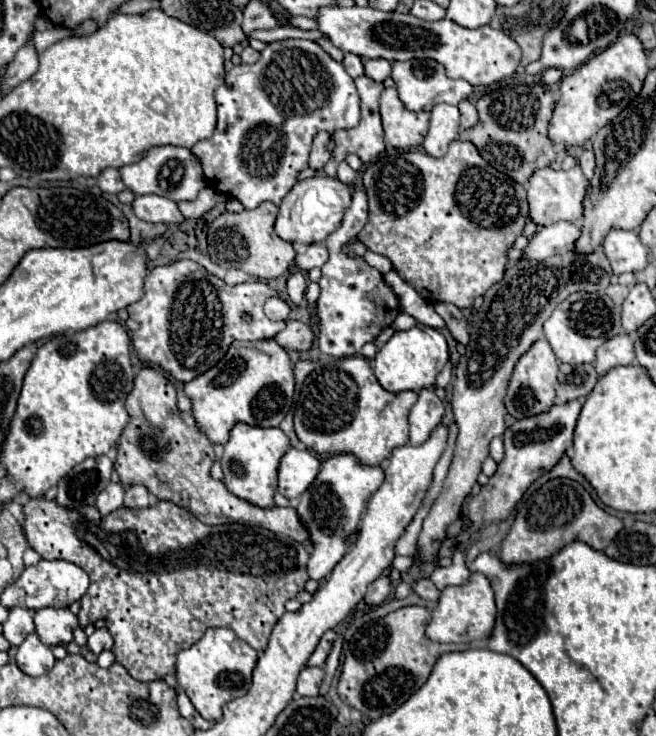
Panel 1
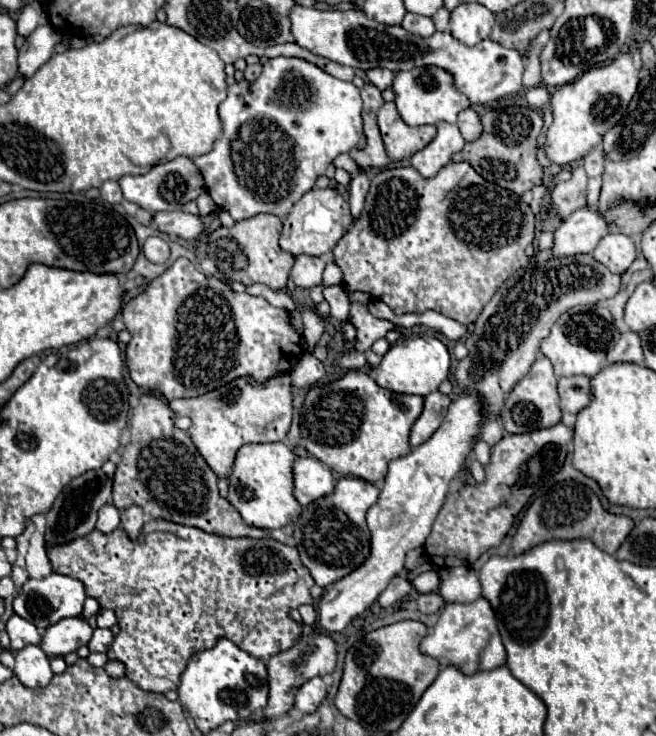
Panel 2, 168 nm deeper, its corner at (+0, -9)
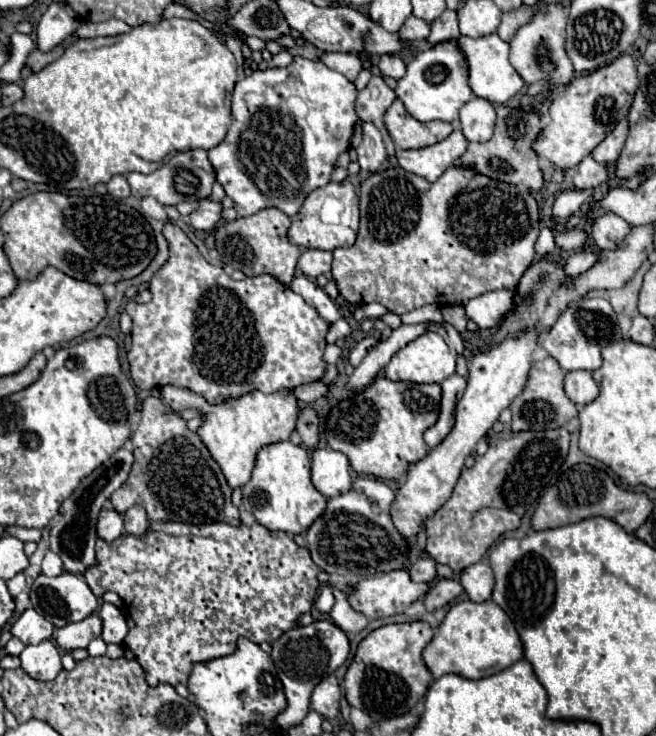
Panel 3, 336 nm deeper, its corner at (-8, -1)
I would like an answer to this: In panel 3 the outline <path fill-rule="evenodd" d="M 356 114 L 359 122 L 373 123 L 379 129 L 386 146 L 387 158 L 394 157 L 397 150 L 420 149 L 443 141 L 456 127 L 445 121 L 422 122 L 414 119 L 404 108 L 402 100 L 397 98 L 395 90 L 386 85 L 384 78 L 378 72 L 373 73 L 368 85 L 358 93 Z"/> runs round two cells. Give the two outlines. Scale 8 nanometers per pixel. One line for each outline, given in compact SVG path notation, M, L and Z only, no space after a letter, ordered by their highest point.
M378 72L373 73L368 85L361 89L356 98L356 114L359 122L373 123L379 129L386 146L387 158L394 157L397 150L386 130L384 114L396 98L395 90L386 85L384 78Z
M399 98L386 110L384 121L396 150L420 149L434 145L446 139L456 127L445 121L422 122L414 119Z

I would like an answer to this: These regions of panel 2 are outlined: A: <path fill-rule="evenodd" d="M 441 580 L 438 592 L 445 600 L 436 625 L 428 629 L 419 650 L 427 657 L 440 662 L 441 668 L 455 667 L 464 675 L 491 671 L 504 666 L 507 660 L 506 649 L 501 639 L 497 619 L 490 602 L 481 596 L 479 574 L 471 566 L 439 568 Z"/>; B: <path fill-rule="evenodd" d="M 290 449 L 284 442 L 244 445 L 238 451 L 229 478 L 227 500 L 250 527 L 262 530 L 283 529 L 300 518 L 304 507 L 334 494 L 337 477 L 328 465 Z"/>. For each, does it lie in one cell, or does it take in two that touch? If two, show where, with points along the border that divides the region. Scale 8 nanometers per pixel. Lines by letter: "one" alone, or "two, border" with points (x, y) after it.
A: two, border (480, 597), (464, 603), (445, 602)
B: two, border (298, 454), (292, 465), (293, 495), (303, 507)

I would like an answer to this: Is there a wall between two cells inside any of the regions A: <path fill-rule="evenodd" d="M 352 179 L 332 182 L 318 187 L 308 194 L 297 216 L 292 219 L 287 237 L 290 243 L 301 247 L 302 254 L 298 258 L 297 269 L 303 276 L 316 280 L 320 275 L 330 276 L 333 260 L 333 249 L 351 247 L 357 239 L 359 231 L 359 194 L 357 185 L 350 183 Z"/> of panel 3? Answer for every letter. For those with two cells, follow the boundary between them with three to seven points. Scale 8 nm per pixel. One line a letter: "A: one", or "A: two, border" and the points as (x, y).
A: two, border (302, 250), (304, 248), (322, 248), (332, 251)

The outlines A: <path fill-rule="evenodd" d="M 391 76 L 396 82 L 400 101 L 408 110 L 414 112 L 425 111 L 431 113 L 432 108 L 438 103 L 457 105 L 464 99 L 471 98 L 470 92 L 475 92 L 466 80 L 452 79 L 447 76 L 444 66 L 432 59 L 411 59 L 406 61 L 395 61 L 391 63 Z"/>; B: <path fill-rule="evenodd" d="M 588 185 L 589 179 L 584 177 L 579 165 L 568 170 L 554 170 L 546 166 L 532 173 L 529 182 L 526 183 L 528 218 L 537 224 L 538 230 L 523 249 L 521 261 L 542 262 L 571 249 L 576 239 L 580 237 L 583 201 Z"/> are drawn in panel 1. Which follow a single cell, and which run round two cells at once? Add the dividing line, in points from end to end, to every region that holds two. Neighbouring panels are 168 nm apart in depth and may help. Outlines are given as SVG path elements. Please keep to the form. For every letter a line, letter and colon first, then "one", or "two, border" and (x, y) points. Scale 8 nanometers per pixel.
A: one
B: two, border (579, 224), (569, 221), (557, 221), (538, 227)

